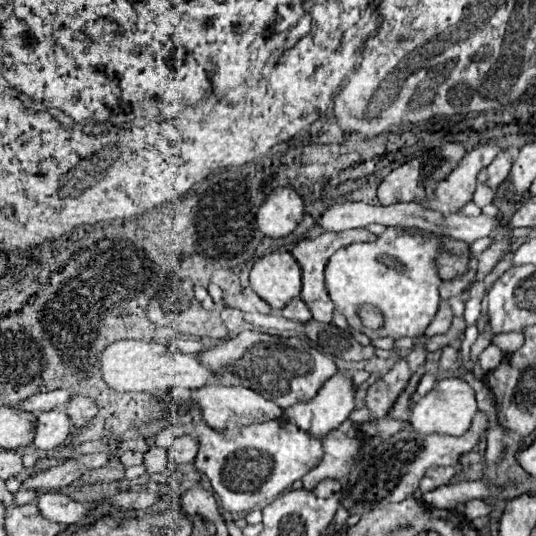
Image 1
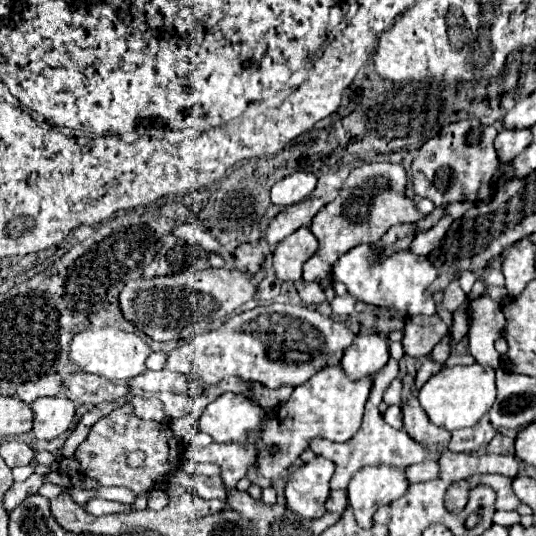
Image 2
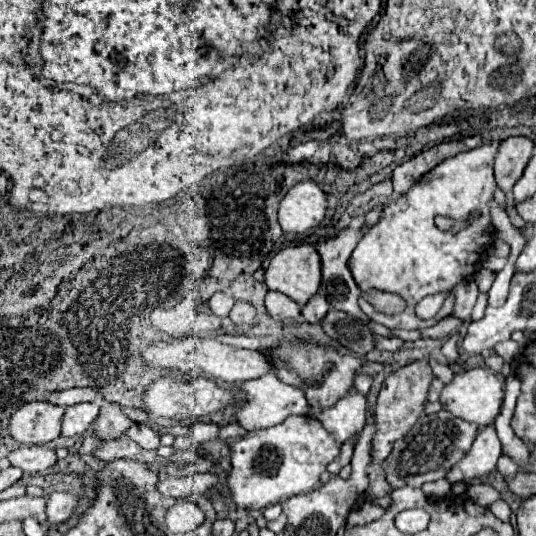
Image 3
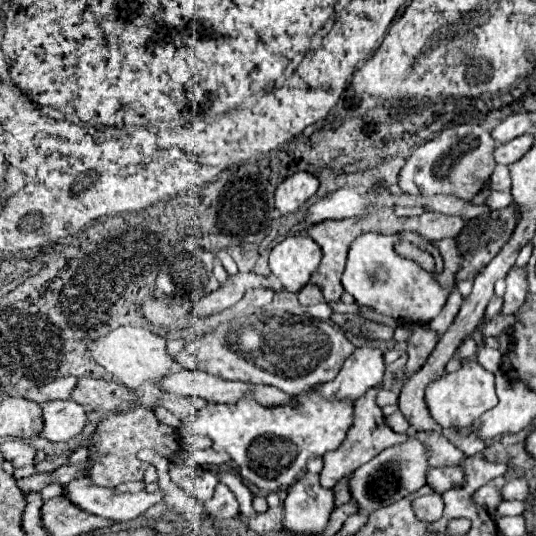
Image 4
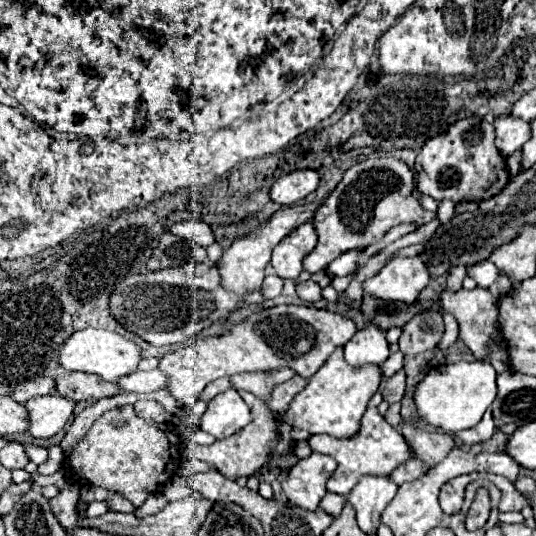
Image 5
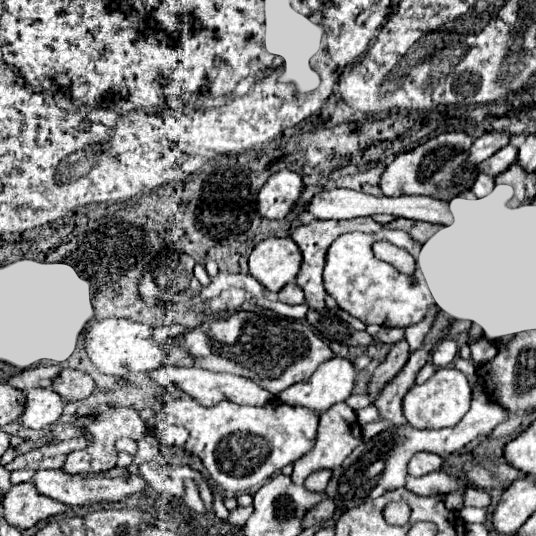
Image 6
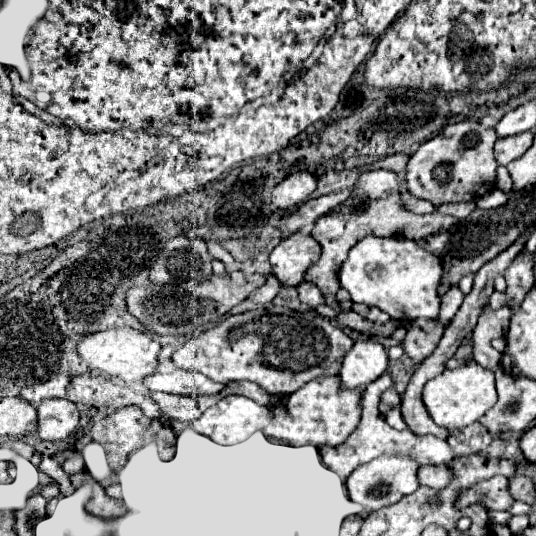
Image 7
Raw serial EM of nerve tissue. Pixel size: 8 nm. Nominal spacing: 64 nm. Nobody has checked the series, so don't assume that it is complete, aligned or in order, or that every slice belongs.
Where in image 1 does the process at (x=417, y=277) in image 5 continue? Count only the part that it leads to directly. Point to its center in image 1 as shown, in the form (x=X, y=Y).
(x=409, y=299)

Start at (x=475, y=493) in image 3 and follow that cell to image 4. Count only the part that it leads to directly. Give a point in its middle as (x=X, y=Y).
(x=517, y=489)

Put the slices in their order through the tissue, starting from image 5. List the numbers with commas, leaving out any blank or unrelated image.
5, 2, 7, 4, 6, 1, 3

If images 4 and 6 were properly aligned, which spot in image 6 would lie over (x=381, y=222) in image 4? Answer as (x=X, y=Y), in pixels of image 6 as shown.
(x=363, y=224)

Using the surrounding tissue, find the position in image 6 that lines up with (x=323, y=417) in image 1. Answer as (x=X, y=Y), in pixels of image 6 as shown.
(x=317, y=405)

